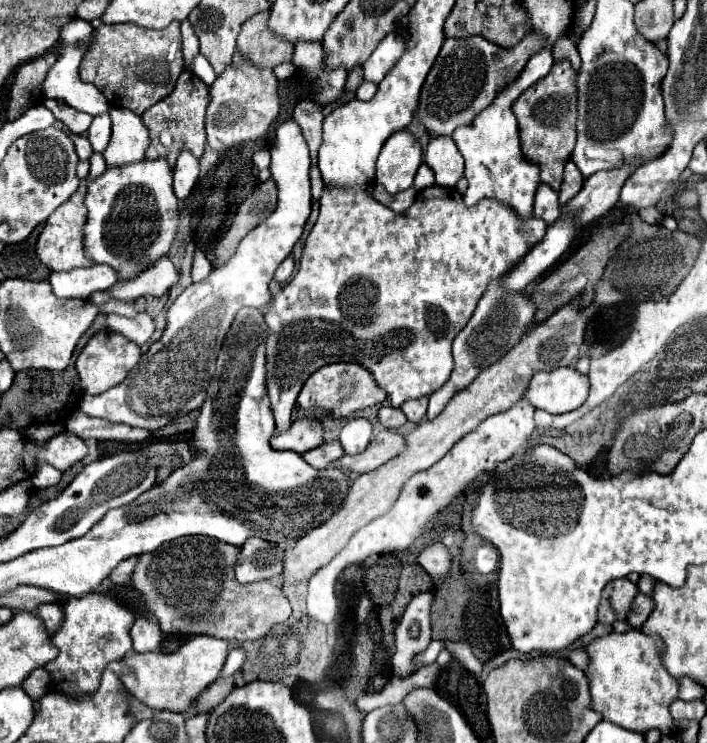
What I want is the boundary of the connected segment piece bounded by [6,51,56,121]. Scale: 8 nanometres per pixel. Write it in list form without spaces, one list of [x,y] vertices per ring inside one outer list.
[[[52,51],[40,55],[38,59],[32,59],[24,63],[18,73],[14,75],[14,83],[10,87],[10,99],[8,99],[8,109],[6,109],[6,119],[14,121],[20,115],[24,115],[30,107],[42,105],[44,103],[44,93],[42,93],[42,83],[54,65],[56,55]]]

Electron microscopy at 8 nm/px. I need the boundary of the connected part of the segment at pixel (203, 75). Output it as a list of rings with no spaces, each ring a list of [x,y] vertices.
[[[198,55],[196,59],[194,59],[194,65],[192,65],[192,73],[194,75],[198,75],[206,85],[212,85],[214,83],[214,79],[216,79],[216,73],[212,71],[212,67],[210,67],[210,63],[202,57],[202,55]]]

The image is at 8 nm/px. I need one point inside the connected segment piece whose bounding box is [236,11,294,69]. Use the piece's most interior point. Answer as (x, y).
(256, 44)

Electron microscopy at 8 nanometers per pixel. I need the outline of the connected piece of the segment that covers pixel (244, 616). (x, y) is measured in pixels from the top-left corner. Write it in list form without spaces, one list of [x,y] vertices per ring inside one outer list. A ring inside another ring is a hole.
[[[188,535],[164,543],[148,555],[140,555],[132,575],[132,587],[144,597],[148,609],[158,617],[164,633],[176,635],[216,635],[226,641],[262,639],[272,625],[284,623],[292,609],[276,583],[242,585],[234,577],[240,547]]]

